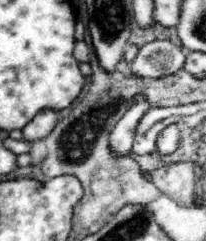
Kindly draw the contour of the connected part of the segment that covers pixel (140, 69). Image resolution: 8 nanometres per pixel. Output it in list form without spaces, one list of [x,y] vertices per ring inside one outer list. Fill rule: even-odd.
[[[171,41],[145,43],[131,63],[131,71],[141,77],[163,77],[179,71],[185,65],[187,49]]]

